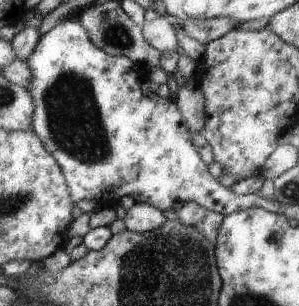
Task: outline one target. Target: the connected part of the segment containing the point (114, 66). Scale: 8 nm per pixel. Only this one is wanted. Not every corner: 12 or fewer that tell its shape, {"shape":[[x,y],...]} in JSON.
{"shape":[[75,16],[24,61],[75,202],[224,215],[279,200],[209,173],[175,104]]}

